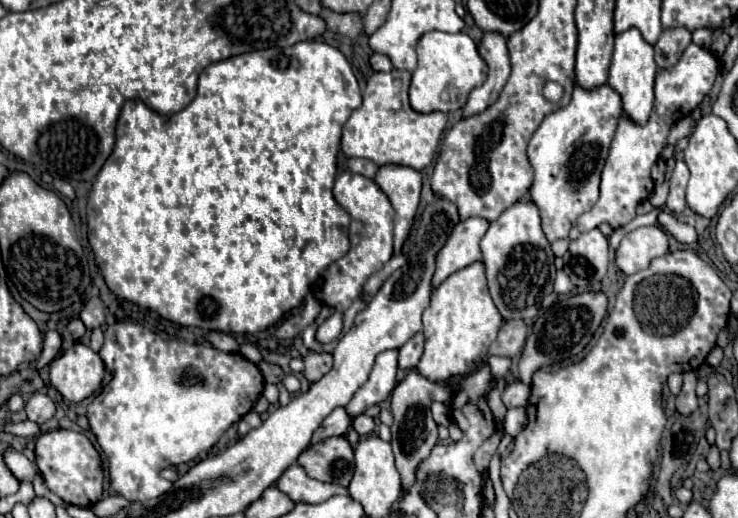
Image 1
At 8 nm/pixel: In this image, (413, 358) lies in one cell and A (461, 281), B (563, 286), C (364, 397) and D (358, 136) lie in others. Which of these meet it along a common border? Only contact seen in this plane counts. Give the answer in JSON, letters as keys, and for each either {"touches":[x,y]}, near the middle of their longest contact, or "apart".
{"A":{"touches":[423,348]},"B":"apart","C":{"touches":[397,361]},"D":"apart"}

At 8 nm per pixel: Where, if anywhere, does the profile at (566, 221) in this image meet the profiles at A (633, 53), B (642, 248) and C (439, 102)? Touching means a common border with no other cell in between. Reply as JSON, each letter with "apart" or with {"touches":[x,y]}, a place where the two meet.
{"A":{"touches":[618,94]},"B":"apart","C":"apart"}

